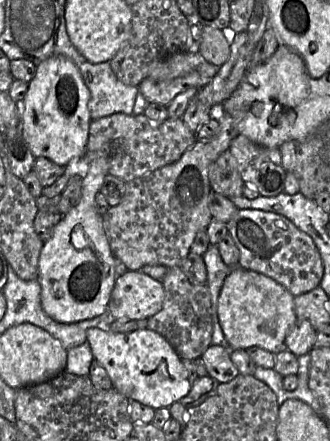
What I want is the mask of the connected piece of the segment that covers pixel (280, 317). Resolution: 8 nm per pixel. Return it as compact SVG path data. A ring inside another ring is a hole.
M232 267L223 281L218 298L217 313L230 349L257 346L271 353L284 348L288 333L297 322L294 298L290 291L261 273Z

